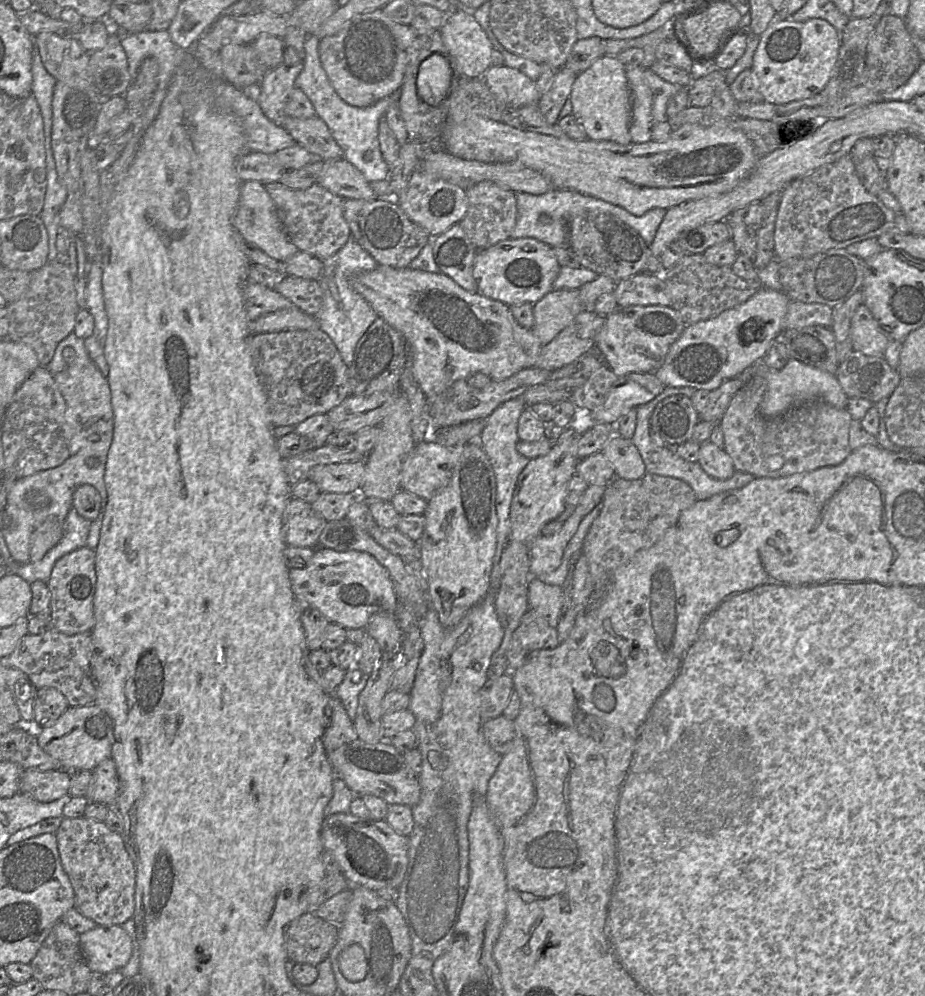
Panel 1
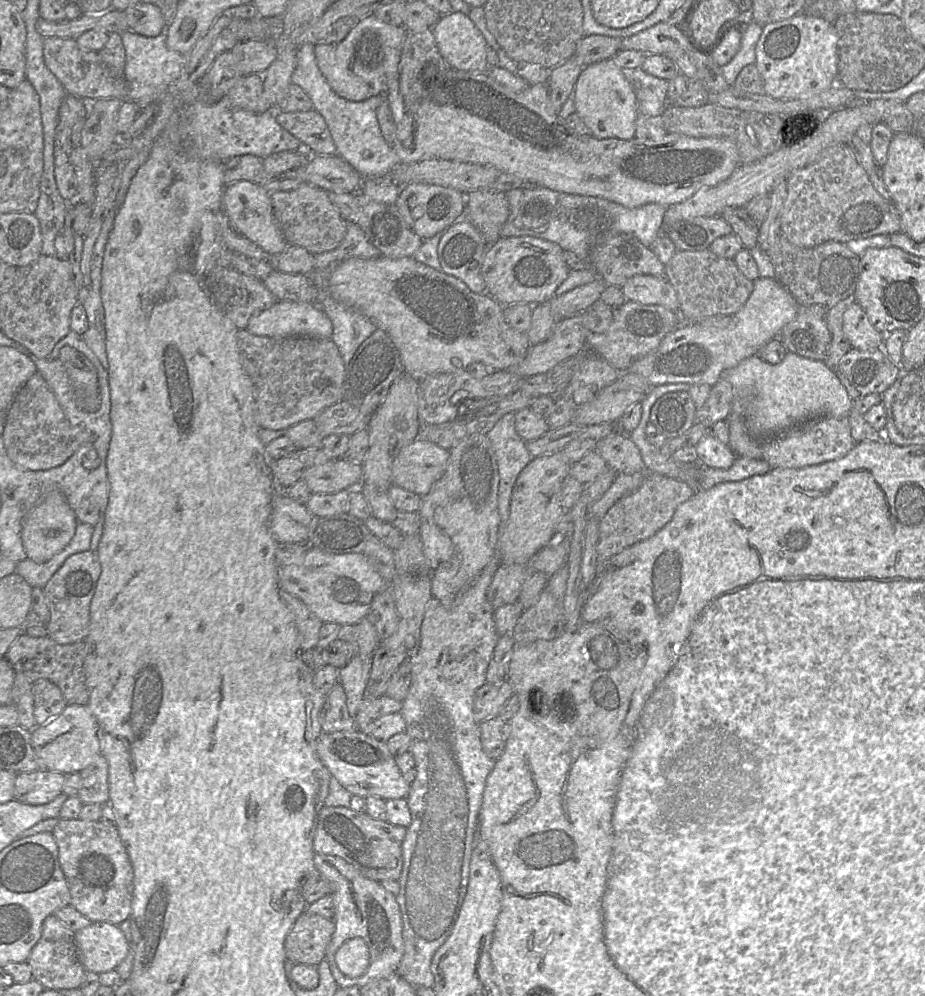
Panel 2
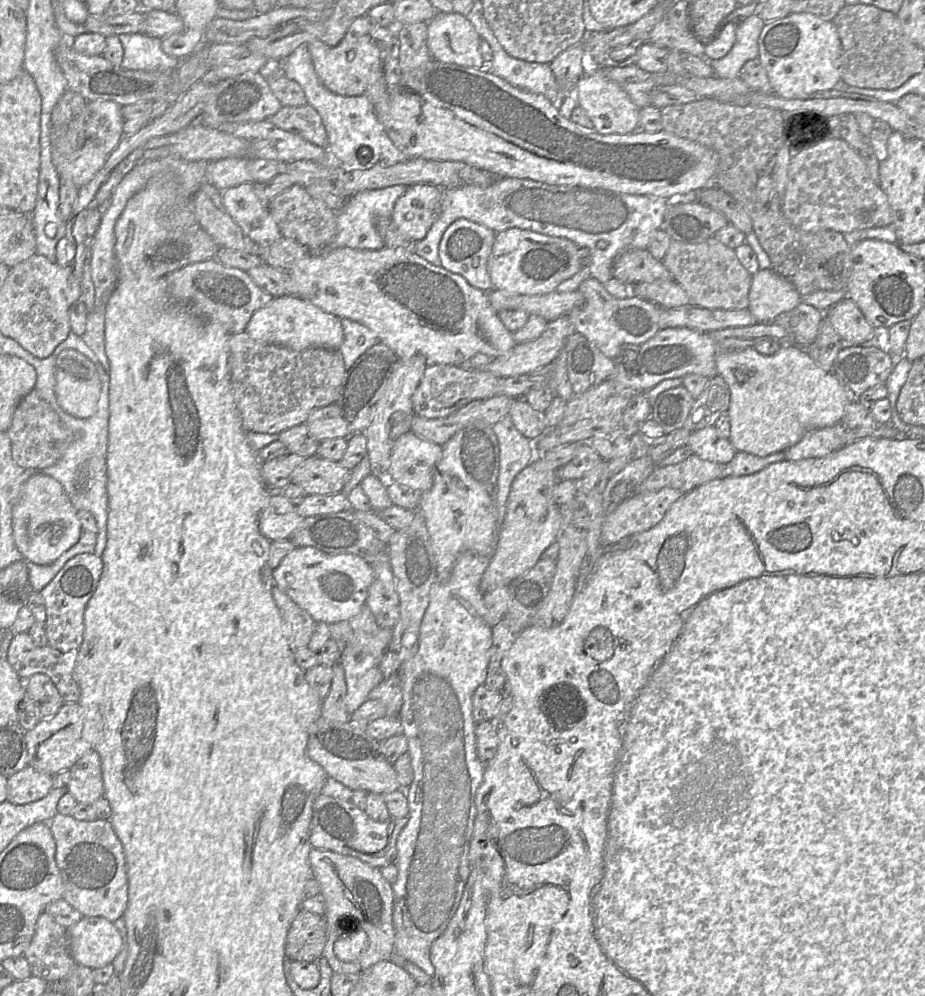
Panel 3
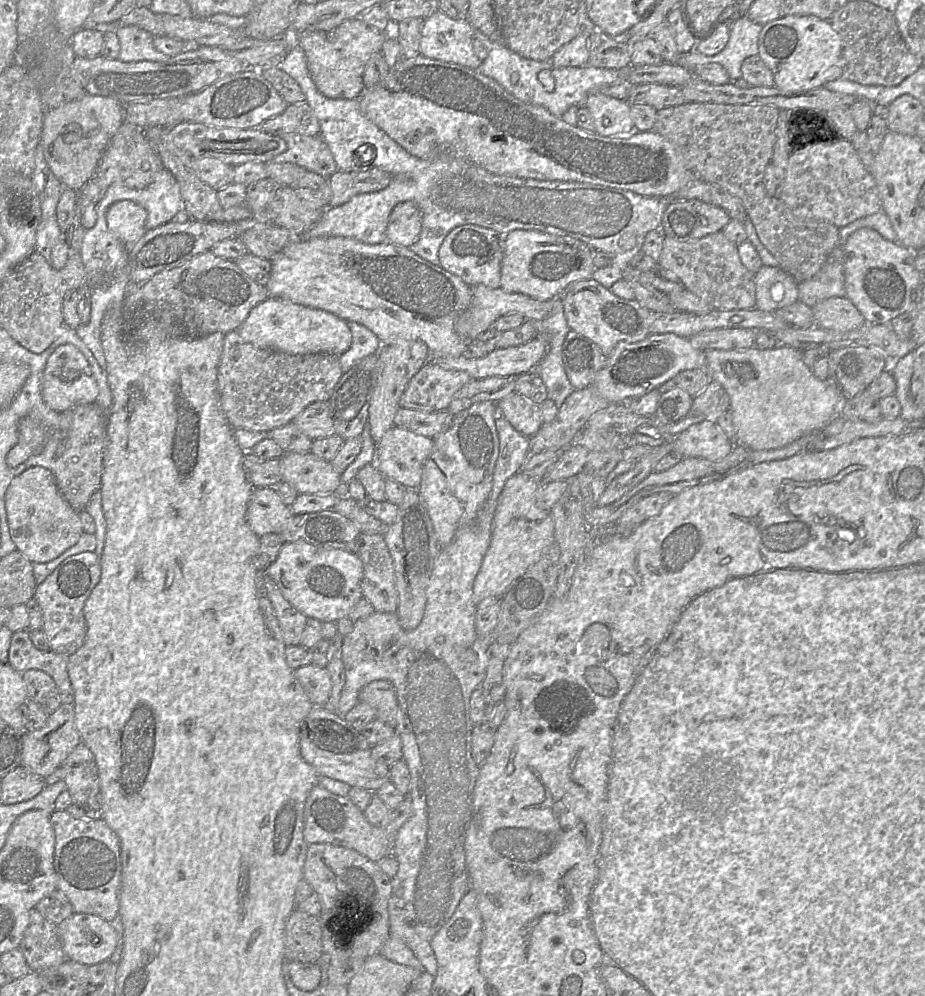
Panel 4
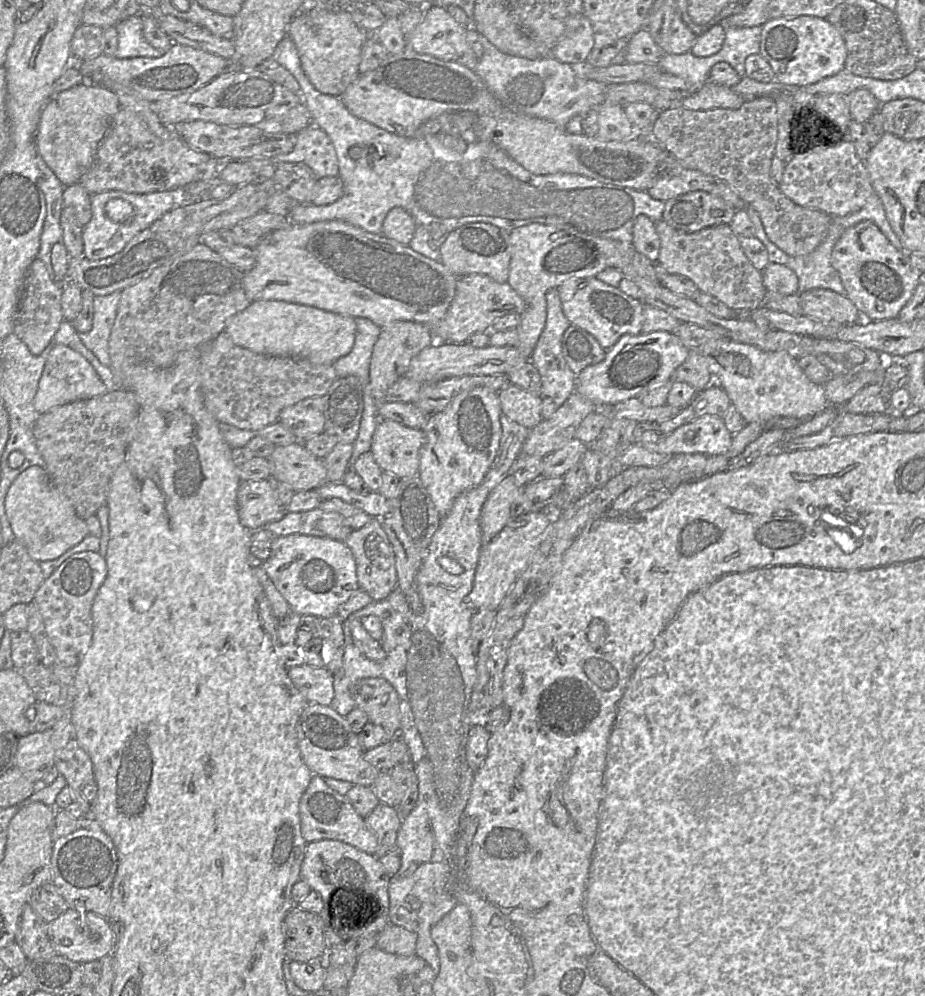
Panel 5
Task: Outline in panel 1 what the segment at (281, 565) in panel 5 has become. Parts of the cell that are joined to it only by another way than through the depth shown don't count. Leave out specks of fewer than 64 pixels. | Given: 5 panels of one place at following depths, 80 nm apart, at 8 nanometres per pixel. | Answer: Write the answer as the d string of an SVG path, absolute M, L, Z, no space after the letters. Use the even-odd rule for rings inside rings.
M316 548L305 567L289 569L289 577L292 592L299 602L309 604L330 623L346 629L365 629L374 613L386 611L395 614L400 604L388 571L374 557L363 552L337 552L328 548Z

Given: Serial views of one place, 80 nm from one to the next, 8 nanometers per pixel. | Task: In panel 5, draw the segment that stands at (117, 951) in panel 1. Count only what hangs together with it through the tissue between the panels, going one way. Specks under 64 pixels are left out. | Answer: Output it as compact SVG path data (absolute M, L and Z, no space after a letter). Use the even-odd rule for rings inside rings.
M69 908L57 919L48 923L48 934L56 954L80 964L99 960L113 952L110 920L94 912Z

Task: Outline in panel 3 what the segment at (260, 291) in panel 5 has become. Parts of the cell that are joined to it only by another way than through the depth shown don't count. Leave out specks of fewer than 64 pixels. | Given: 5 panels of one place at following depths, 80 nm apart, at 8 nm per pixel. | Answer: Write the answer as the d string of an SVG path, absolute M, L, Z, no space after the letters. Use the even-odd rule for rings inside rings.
M384 246L380 250L361 250L344 247L317 256L308 253L288 273L287 294L301 297L339 318L365 325L401 360L421 354L426 359L426 365L462 366L477 353L493 359L508 353L516 345L512 333L505 328L498 312L491 306L486 292L471 286L459 274L429 263L412 248Z

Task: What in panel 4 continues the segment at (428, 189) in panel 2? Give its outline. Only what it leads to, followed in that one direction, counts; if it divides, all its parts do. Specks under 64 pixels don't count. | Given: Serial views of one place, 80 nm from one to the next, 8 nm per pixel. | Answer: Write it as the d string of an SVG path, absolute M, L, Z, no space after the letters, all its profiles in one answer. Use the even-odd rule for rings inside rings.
M413 201L398 203L392 210L386 230L386 240L405 247L420 237L422 213Z

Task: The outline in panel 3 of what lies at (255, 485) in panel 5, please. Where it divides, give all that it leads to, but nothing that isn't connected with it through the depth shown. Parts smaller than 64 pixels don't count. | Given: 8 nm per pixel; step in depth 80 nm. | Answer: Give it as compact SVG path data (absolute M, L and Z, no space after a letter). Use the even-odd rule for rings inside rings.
M271 490L268 504L259 517L259 529L270 541L287 540L303 519L281 490Z

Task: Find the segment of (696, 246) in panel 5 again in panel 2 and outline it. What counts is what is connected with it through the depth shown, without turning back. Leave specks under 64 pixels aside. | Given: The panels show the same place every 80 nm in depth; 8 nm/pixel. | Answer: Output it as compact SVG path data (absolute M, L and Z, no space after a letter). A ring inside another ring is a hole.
M708 248L700 251L676 251L664 265L664 278L676 292L679 303L677 315L685 323L716 315L734 315L743 307L753 290L753 282L742 274L733 259L718 257Z

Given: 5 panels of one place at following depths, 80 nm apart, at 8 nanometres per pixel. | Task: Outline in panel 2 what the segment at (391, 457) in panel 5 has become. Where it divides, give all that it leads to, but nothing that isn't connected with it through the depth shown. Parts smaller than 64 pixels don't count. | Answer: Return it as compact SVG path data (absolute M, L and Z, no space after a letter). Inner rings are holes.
M418 437L404 447L392 464L393 484L425 496L444 474L449 451Z

